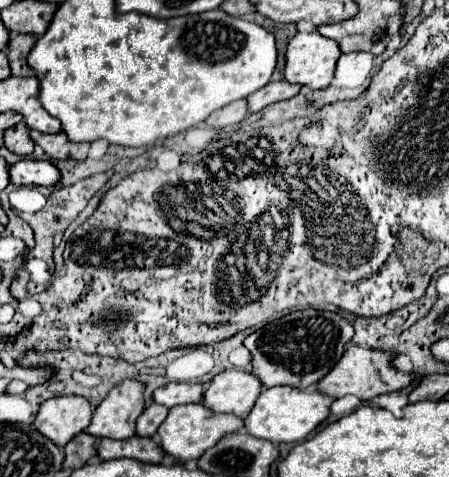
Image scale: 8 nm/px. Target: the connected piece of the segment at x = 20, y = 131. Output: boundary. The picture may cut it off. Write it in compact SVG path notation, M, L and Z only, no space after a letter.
M17 123L13 127L9 127L5 131L5 147L11 151L11 153L25 153L21 157L27 157L33 153L33 139L29 137L29 127L25 123Z

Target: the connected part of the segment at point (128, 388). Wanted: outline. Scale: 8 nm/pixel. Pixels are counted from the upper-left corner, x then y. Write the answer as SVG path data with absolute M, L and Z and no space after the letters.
M127 379L109 393L93 411L91 425L85 433L99 439L129 439L135 435L135 419L143 411L143 385Z

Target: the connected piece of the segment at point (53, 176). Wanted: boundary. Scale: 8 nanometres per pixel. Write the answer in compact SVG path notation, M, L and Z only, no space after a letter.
M21 159L9 169L11 183L15 185L43 185L53 187L61 179L61 171L51 161Z

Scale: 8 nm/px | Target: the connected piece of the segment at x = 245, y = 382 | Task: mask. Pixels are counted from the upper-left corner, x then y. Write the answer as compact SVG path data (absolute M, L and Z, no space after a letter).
M237 369L223 371L211 379L201 405L213 413L231 413L245 419L261 389L259 379L251 373Z

